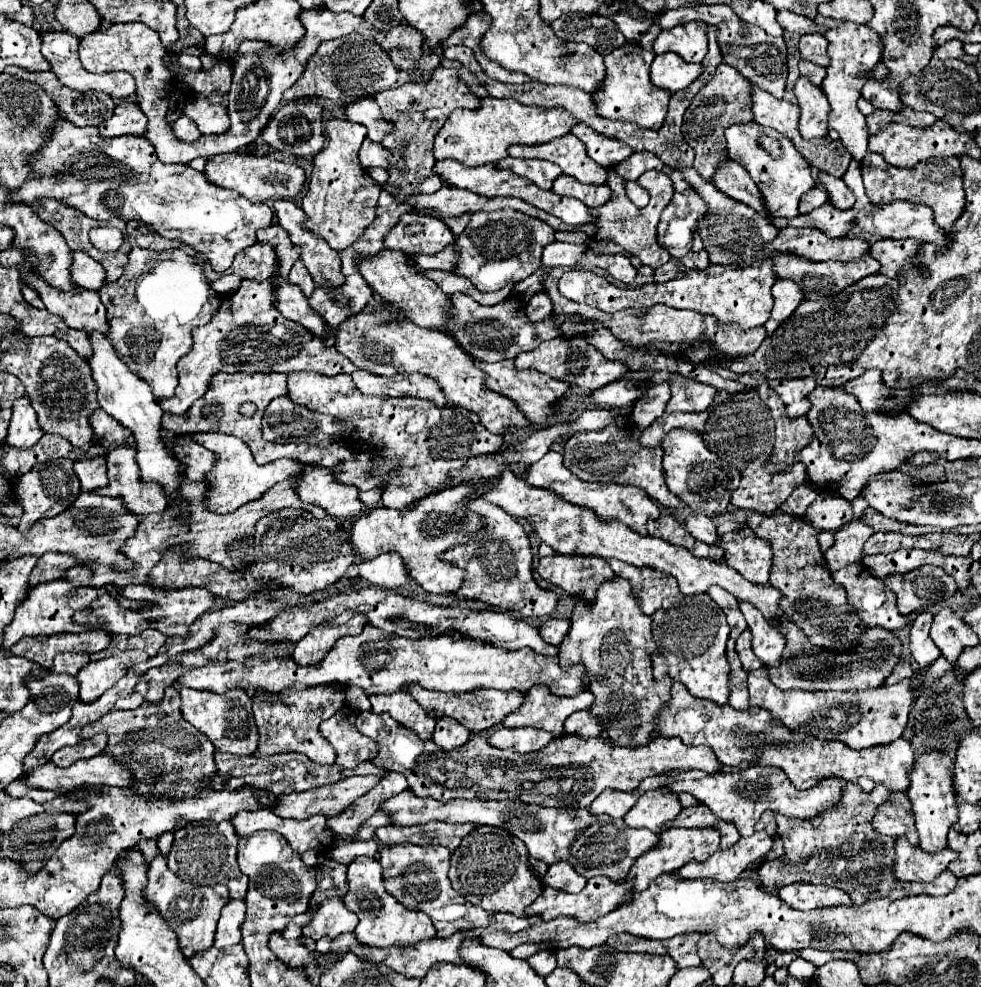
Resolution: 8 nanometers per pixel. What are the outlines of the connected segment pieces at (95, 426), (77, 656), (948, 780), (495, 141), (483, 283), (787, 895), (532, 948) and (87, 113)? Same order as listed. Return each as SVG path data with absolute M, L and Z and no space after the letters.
M96 409L96 413L90 415L90 427L94 431L94 441L96 443L114 443L114 445L124 445L126 439L132 435L128 429L122 429L104 409Z
M60 653L54 659L54 671L58 673L68 673L68 675L76 675L86 663L96 661L96 655L84 655L84 653Z
M924 753L914 763L910 771L910 787L908 799L912 803L912 811L916 817L916 831L920 835L920 849L926 853L938 853L948 845L948 831L958 821L958 807L956 807L956 793L954 793L954 761L946 757L946 753Z
M482 99L480 109L458 108L440 129L434 141L434 157L456 159L464 165L484 165L508 157L508 147L514 143L548 143L556 137L570 133L580 121L574 115L564 113L564 109L546 109L546 107L528 107L514 99Z
M514 209L494 213L474 213L466 229L456 239L454 249L460 253L452 273L468 277L478 291L498 291L506 283L518 283L540 267L546 245L554 241L554 229L534 217Z
M788 885L778 891L778 897L794 909L810 911L836 905L852 905L852 899L842 889L826 885Z
M520 945L518 949L514 949L514 953L510 953L510 955L514 955L516 959L528 959L532 953L536 953L536 951L540 951L540 949L546 949L548 945Z
M6 67L4 72L40 85L46 93L50 93L50 99L58 105L62 117L74 123L76 127L86 127L86 125L98 127L100 121L112 117L114 113L116 104L110 96L98 91L82 93L66 85L60 85L58 77L54 77L54 73L50 71L26 73L18 67Z

